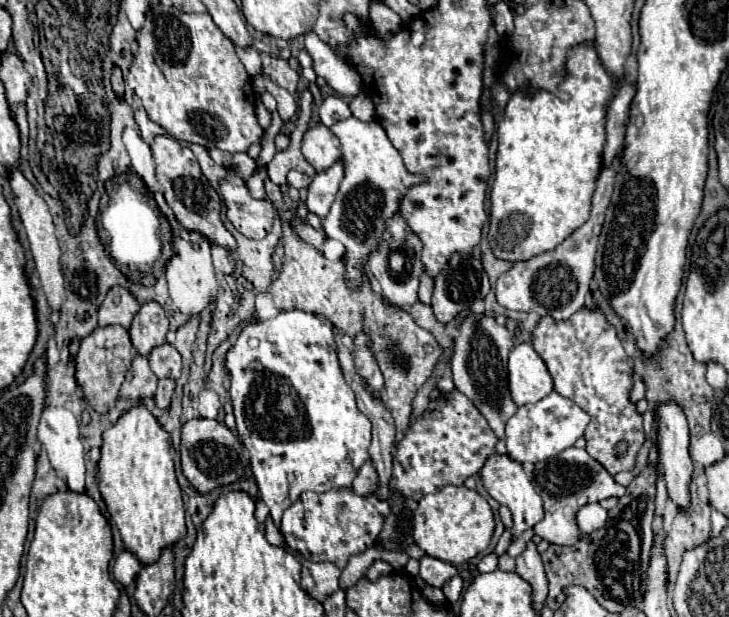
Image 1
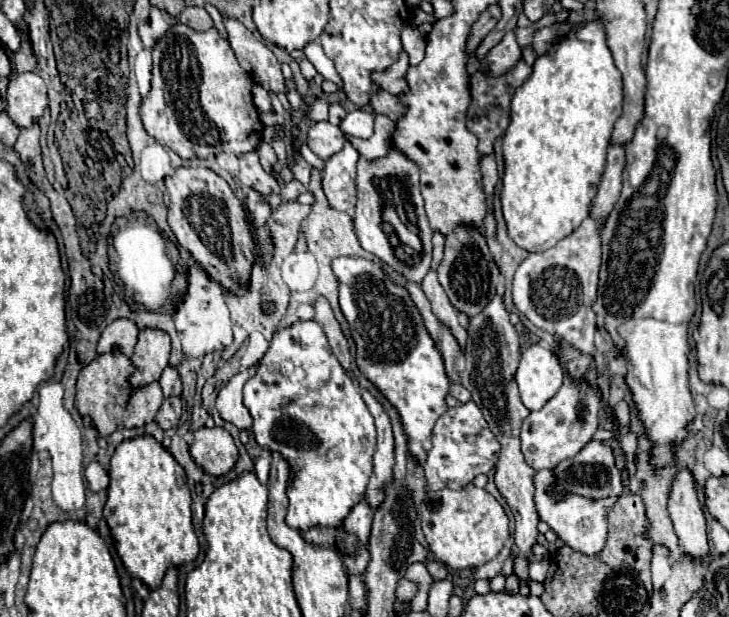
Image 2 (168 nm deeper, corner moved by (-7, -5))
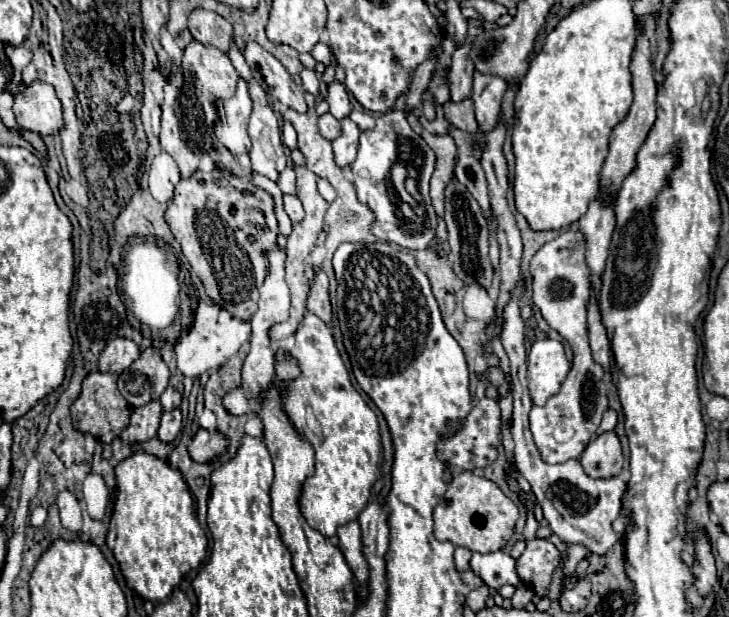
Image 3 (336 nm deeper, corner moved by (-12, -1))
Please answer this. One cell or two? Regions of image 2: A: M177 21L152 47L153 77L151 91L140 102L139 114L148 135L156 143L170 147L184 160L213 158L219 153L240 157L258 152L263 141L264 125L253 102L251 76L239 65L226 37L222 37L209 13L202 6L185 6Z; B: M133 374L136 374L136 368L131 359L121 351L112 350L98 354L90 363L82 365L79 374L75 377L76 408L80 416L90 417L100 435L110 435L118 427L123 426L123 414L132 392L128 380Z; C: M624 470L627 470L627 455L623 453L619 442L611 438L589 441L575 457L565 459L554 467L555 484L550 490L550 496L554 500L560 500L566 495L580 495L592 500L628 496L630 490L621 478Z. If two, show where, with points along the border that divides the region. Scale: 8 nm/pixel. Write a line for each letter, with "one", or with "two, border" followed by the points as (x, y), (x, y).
A: two, border (177, 21), (187, 24), (195, 30), (209, 29), (213, 26)
B: one
C: two, border (602, 443), (612, 451), (615, 466), (621, 472)

